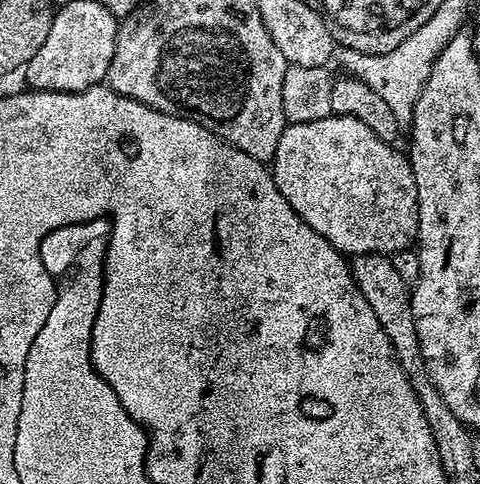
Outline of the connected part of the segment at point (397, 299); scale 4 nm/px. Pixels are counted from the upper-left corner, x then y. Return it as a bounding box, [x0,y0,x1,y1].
[350,254,430,390]

